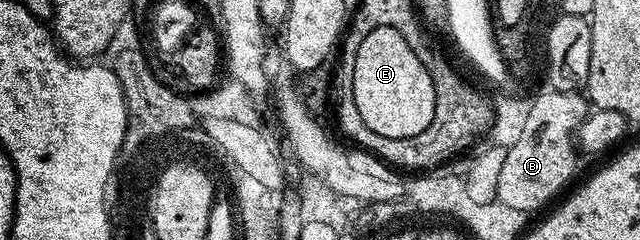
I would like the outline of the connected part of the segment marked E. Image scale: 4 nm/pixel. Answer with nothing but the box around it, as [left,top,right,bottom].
[354,27,433,138]

